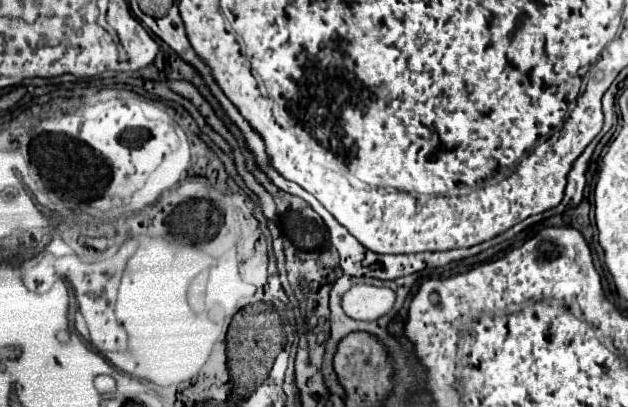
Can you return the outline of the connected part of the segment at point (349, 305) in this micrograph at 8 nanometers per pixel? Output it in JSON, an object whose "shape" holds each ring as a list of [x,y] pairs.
{"shape":[[[354,285],[344,297],[342,307],[352,319],[376,321],[384,317],[396,303],[396,293],[388,287]]]}

